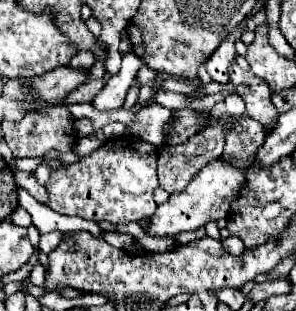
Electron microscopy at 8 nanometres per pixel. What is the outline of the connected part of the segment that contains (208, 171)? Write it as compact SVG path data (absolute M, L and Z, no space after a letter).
M221 160L209 162L205 168L201 168L201 172L197 172L197 176L193 176L193 180L181 192L173 192L167 202L157 206L155 214L147 220L143 232L149 236L177 236L179 232L197 230L211 220L215 222L219 218L225 218L231 200L241 192L243 184L245 174L241 170L233 168L231 164L223 164Z

